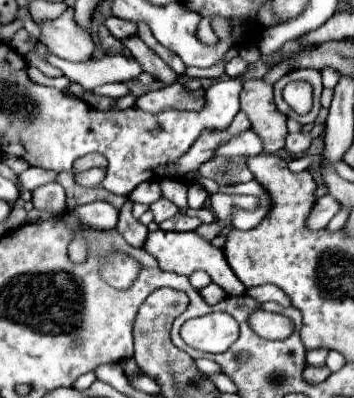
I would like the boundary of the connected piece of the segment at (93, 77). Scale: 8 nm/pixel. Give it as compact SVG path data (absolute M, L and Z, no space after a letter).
M34 43L32 53L40 55L44 61L58 67L70 81L80 83L84 89L94 89L104 83L132 81L142 71L136 59L126 59L122 55L106 55L102 59L92 59L90 63L70 63L50 53L50 49L42 43Z

